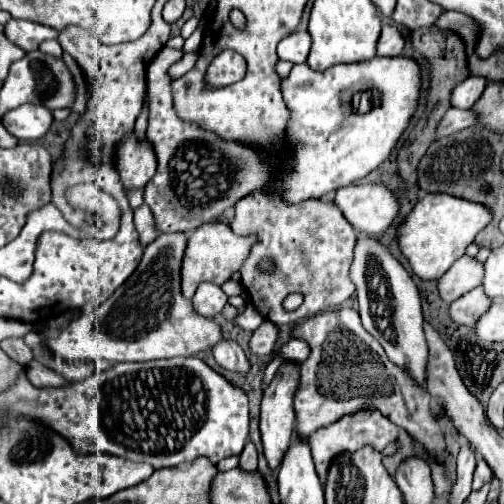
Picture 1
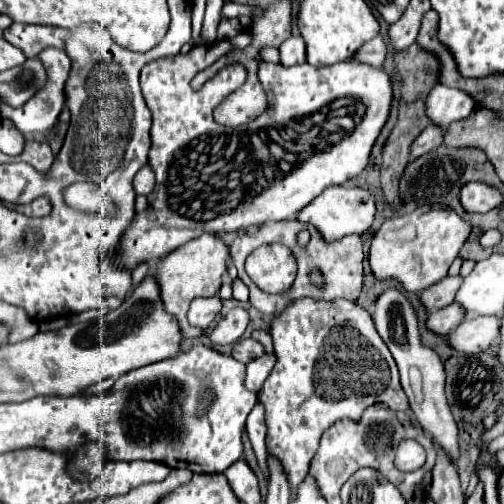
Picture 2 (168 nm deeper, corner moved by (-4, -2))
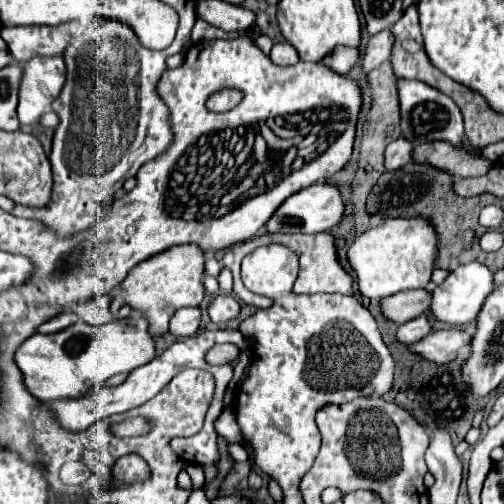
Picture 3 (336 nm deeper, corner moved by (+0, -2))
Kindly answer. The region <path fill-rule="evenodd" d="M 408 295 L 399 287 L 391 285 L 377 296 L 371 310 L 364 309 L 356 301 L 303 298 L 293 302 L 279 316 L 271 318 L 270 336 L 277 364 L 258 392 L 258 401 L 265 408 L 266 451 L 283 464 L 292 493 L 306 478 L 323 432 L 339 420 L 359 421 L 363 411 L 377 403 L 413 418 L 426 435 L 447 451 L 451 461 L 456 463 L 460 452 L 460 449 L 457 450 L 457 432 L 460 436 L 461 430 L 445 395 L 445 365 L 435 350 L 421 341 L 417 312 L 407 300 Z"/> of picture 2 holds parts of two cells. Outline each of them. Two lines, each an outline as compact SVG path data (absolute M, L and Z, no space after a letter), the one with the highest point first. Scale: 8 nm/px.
M391 285L377 299L374 300L371 315L377 333L391 351L400 375L400 383L409 400L412 418L426 435L441 449L447 451L451 461L456 463L460 449L457 450L457 432L460 436L457 418L453 409L449 407L445 395L446 371L441 357L435 350L421 341L419 320L414 305L407 300L407 292Z
M303 298L293 302L279 316L271 318L270 334L277 364L258 392L258 401L265 408L266 451L283 464L292 493L295 493L297 486L306 478L311 461L319 449L323 432L335 422L344 419L359 421L363 411L377 403L412 418L395 359L377 333L371 310L364 309L358 302Z

